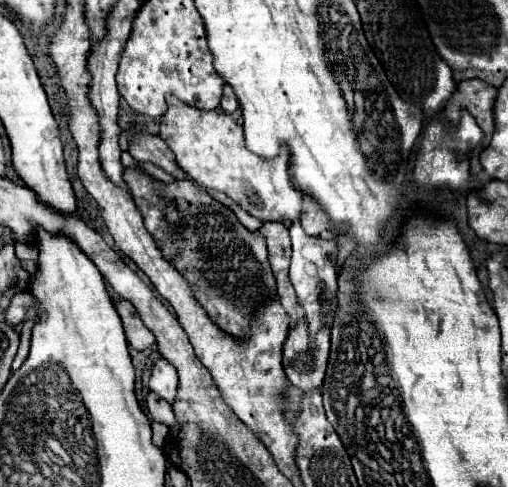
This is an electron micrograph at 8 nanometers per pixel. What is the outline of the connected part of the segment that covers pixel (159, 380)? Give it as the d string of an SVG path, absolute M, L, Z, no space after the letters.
M159 357L153 363L153 373L151 373L151 379L149 379L149 387L157 395L161 395L165 401L173 403L175 393L177 393L177 371L167 359Z

